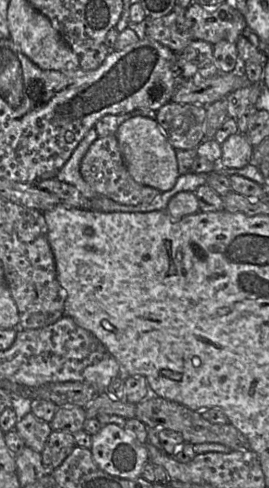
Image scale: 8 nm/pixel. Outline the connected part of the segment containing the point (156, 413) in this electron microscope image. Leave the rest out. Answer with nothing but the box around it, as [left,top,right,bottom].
[135,394,251,450]

